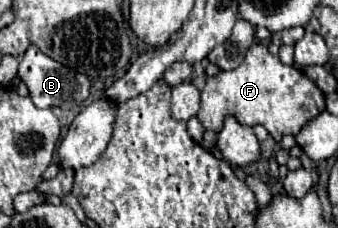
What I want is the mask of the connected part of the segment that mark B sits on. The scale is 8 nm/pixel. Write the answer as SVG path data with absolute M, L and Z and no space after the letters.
M31 45L25 55L19 59L19 79L29 87L29 95L37 107L61 107L61 109L75 109L79 107L89 95L89 79L51 57L43 55L37 45Z

